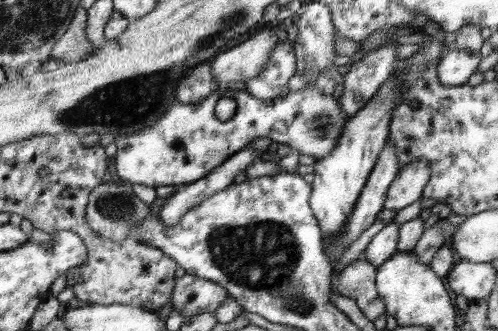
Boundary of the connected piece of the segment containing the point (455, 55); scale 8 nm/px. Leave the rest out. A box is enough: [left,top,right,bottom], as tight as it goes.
[437,46,482,86]

